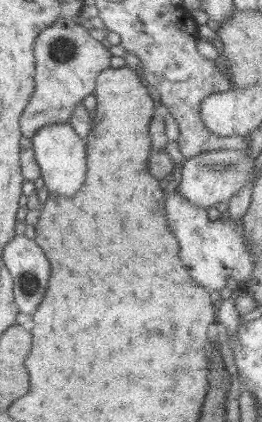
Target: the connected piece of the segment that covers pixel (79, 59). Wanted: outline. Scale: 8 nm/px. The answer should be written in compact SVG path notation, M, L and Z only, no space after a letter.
M77 16L55 20L37 36L32 51L35 56L35 91L19 121L22 136L30 140L48 124L70 124L74 108L93 94L97 76L110 67L112 58L110 51L77 21Z

